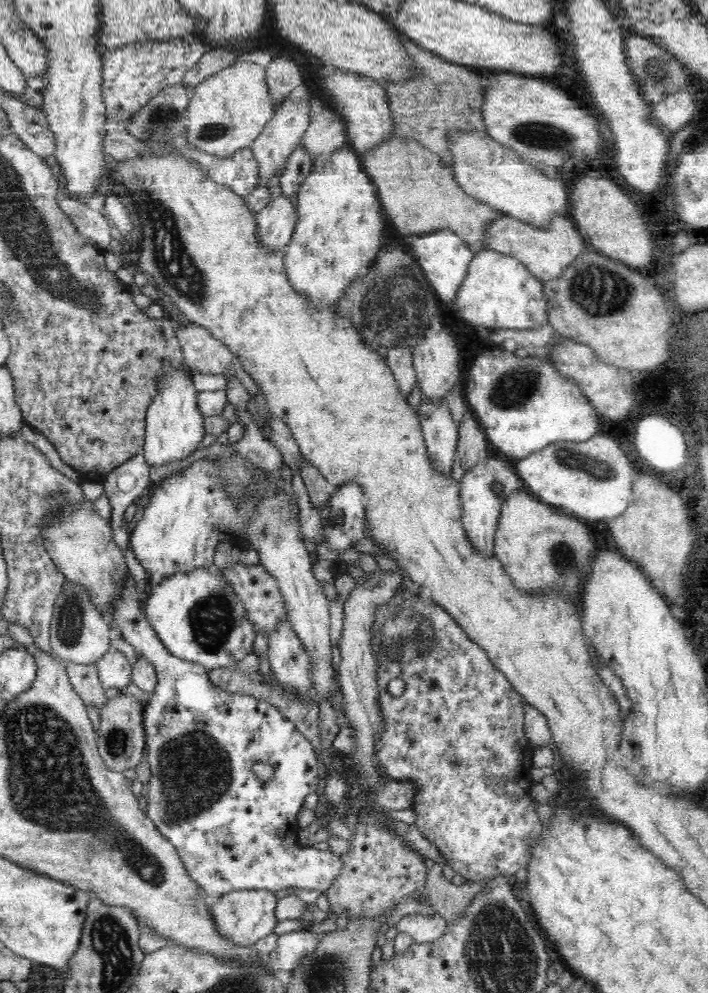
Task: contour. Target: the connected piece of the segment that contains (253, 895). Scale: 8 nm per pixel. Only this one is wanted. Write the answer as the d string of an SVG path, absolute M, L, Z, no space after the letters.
M237 890L223 894L209 907L216 934L238 947L253 946L258 940L273 932L277 923L275 919L277 900L275 893L270 891Z

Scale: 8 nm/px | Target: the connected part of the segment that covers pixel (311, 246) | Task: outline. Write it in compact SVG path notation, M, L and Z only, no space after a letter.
M347 142L334 152L324 153L313 160L310 174L293 197L298 211L298 224L285 247L285 265L294 288L306 293L312 304L336 305L349 282L360 270L370 266L382 244L384 210L380 218L381 202L372 177L366 173L361 154Z

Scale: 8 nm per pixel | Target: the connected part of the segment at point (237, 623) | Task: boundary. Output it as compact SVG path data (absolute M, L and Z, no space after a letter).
M194 568L157 579L145 607L150 625L170 653L202 664L208 671L235 666L253 653L256 625L246 610L233 584L215 568Z

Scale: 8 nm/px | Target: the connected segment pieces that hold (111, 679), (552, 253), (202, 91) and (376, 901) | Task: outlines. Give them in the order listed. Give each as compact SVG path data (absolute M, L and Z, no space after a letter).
M110 648L97 660L97 664L100 679L106 688L120 690L133 683L132 666L121 651Z
M508 215L502 216L502 219L494 220L493 224L490 224L486 243L488 243L488 249L496 250L505 255L514 255L528 267L534 276L543 282L556 280L578 256L582 256L591 249L586 243L585 236L582 236L582 233L578 231L574 220L563 216L554 219L548 230L536 228L534 225Z
M236 61L226 68L207 77L194 87L194 94L189 100L185 119L186 142L202 152L208 152L222 157L230 156L236 149L250 147L264 130L268 120L275 112L274 101L270 95L266 69L260 68L254 62Z
M366 823L354 826L351 831L353 835L349 840L348 852L342 854L344 870L325 894L330 908L334 909L336 914L340 915L345 912L349 920L358 915L366 915L366 917L379 915L386 909L395 910L406 896L412 896L416 892L422 893L429 863L416 854L393 830L386 825L376 826Z

